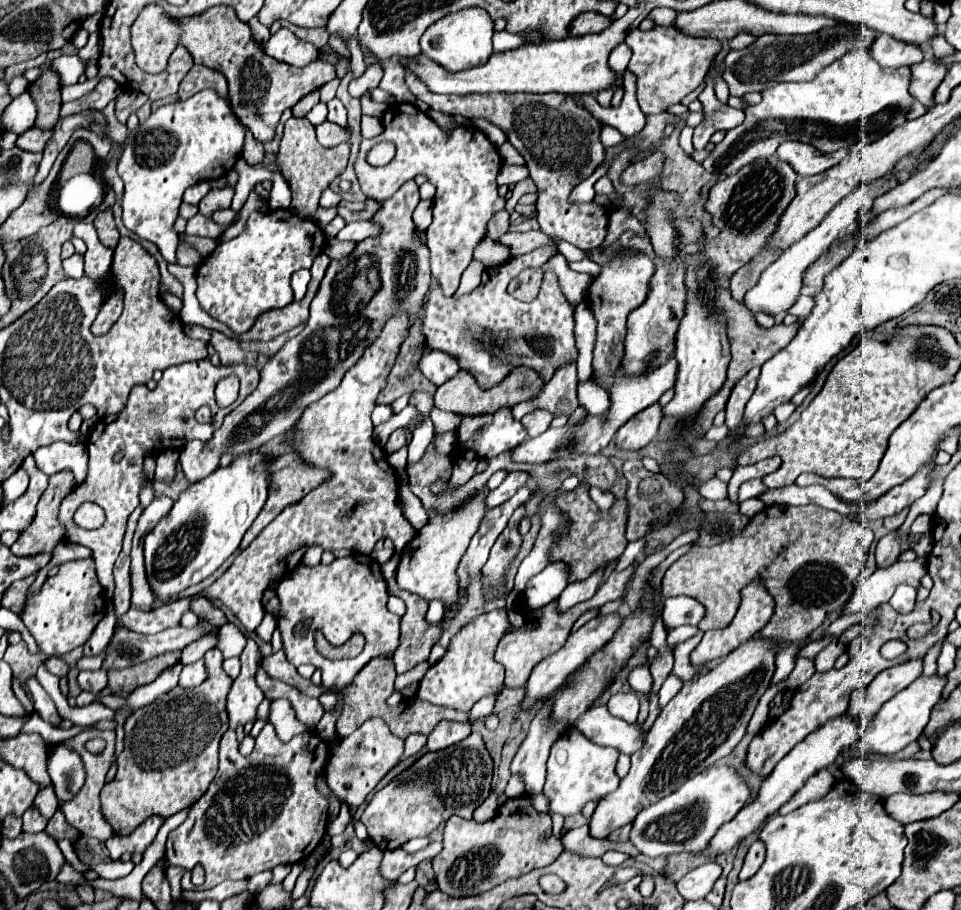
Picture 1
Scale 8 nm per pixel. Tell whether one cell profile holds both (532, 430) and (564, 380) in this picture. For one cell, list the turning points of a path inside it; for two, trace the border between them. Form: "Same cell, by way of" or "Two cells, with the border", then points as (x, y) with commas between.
Two cells, with the border (521, 421), (521, 419), (525, 415), (531, 414), (533, 411), (539, 409), (545, 409), (545, 411), (551, 412), (555, 417)

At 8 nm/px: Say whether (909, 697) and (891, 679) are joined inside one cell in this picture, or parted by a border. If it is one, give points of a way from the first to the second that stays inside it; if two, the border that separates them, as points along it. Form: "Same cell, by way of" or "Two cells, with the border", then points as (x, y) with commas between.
Two cells, with the border (872, 716), (876, 715), (888, 700), (897, 696), (904, 688), (912, 684), (918, 676), (922, 675)

